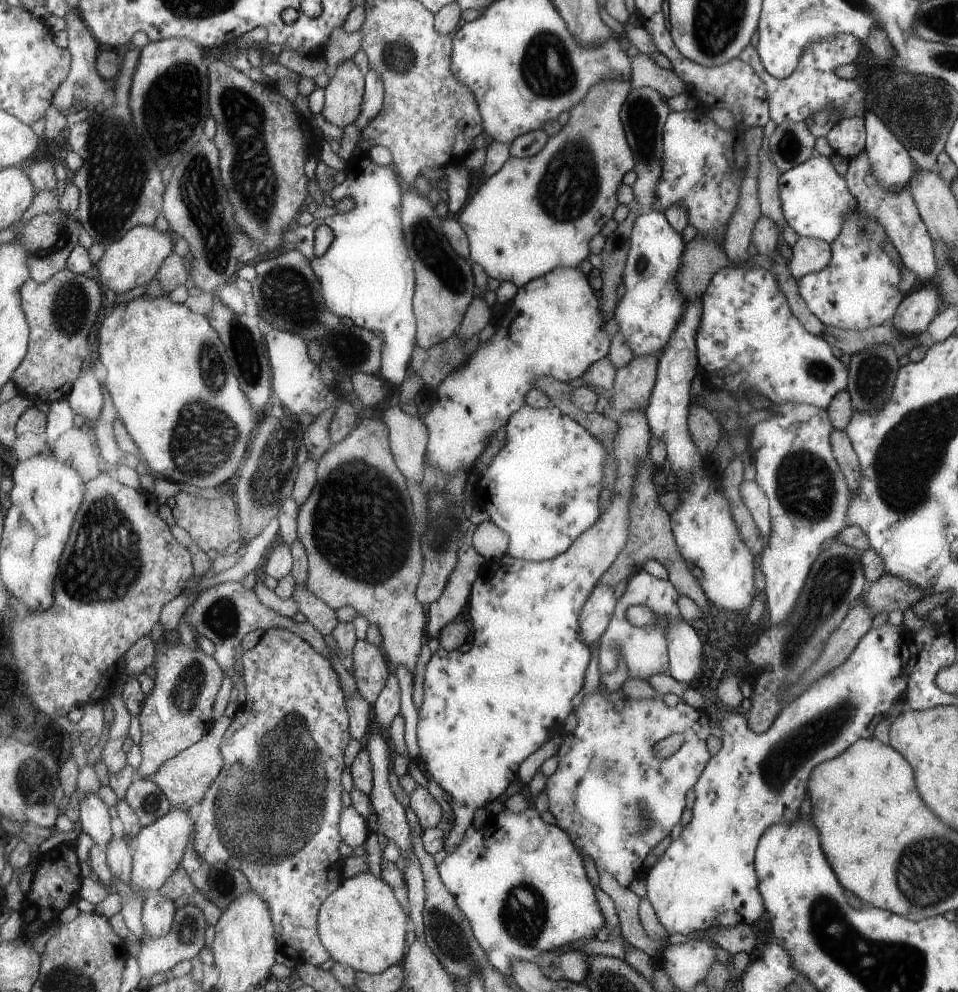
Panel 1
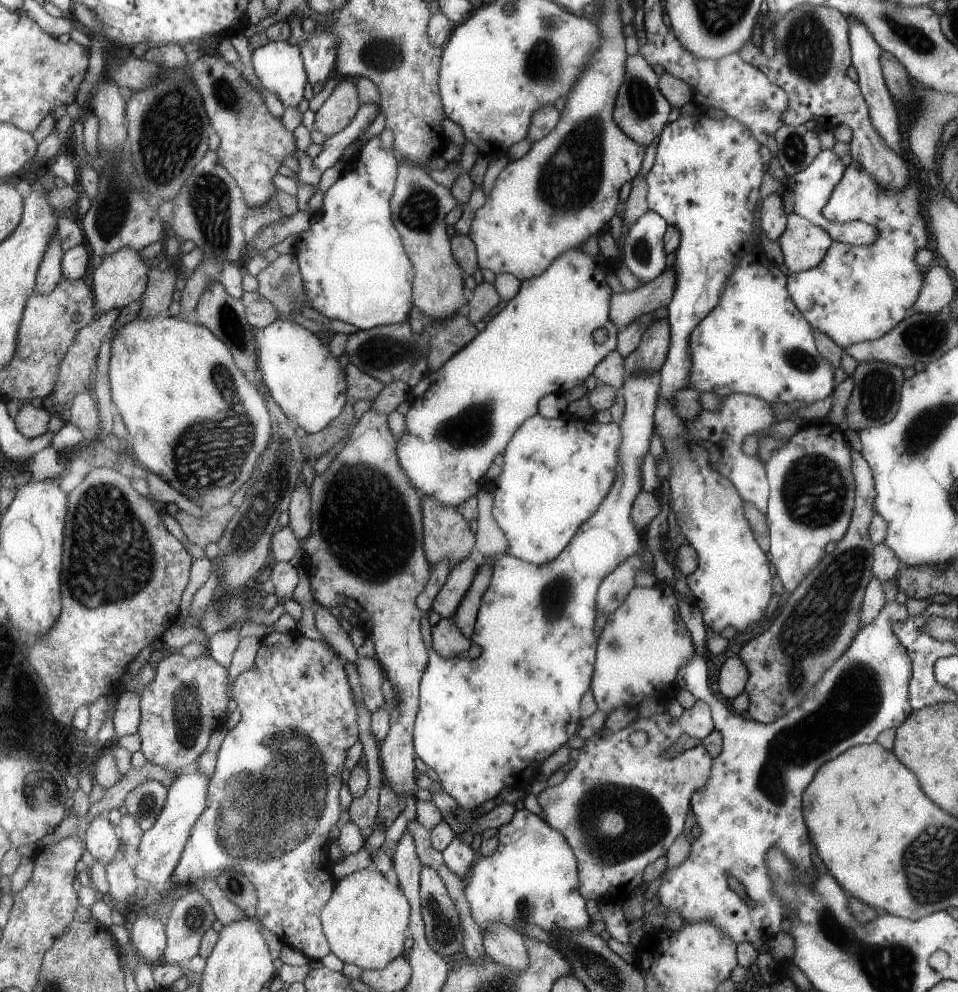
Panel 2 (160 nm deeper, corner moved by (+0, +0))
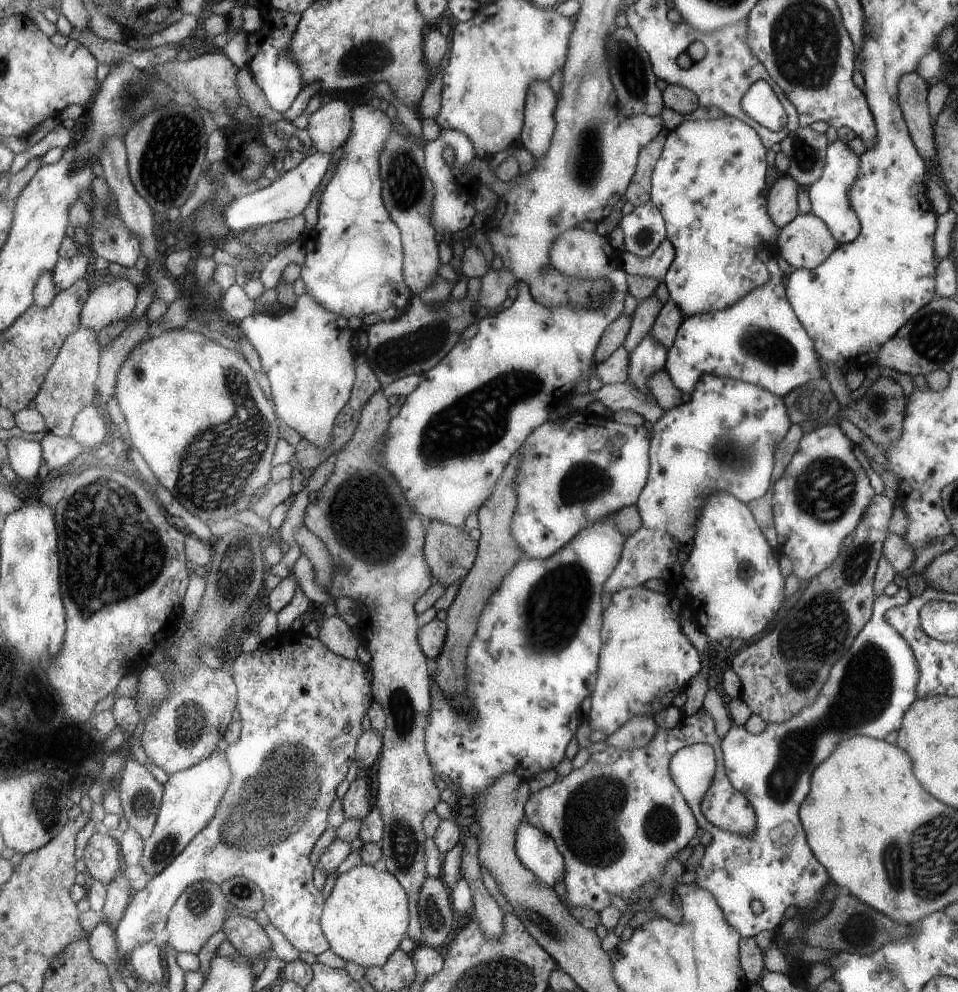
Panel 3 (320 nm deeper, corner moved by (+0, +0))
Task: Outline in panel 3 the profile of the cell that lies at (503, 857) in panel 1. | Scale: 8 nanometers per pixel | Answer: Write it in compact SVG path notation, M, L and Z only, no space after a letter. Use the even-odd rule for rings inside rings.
M525 820L518 824L515 833L514 851L523 866L527 867L527 870L530 870L536 876L538 883L552 888L557 880L562 880L565 877L565 860L558 850L557 843L547 833L531 826Z

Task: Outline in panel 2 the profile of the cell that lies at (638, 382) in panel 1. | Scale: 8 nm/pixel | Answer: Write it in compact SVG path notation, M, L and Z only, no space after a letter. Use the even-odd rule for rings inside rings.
M666 316L649 324L637 348L625 357L625 374L658 371L668 353L669 331Z

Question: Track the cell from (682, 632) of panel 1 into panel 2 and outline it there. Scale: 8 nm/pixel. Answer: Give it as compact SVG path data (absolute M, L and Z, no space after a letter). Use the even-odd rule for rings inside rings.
M895 599L887 601L881 610L877 613L877 616L868 625L860 628L859 634L856 634L855 642L851 641L851 650L847 650L847 654L843 654L843 658L839 658L839 662L834 662L822 677L810 688L809 692L803 696L803 700L793 709L788 710L782 717L775 719L770 723L758 723L753 719L745 720L740 714L733 713L729 708L725 707L717 698L713 696L707 687L707 666L705 665L705 658L699 655L693 654L690 659L679 668L677 672L677 689L688 690L696 699L703 699L710 706L710 714L714 717L715 728L722 734L722 747L721 751L715 757L714 764L711 765L710 773L705 784L705 788L701 790L694 790L691 793L691 810L696 816L696 824L699 826L701 832L699 837L690 845L689 855L682 863L680 863L676 868L666 869L666 872L661 878L661 886L656 894L659 898L659 906L663 909L676 910L683 921L709 921L714 923L716 927L719 927L729 938L734 939L736 943L750 942L756 944L761 942L763 939L769 937L772 938L779 932L779 924L781 920L786 916L786 910L781 904L781 901L772 893L770 889L772 887L772 880L770 874L768 873L768 868L766 867L766 850L771 847L777 847L795 867L801 871L803 874L803 880L807 883L811 883L816 878L816 870L813 868L811 863L811 848L808 845L808 835L805 819L802 815L802 794L805 792L805 788L813 780L814 774L819 768L827 761L838 756L844 750L849 749L853 745L860 744L871 744L875 743L875 738L882 730L887 730L887 728L897 728L910 716L912 708L910 707L909 701L909 684L910 684L910 674L913 672L911 670L910 657L907 654L906 647L902 645L902 641L898 638L898 633L893 630L895 624L899 624L907 615L909 611L906 606L899 604ZM727 878L735 878L741 886L743 886L743 892L745 893L745 900L736 894L729 884L727 884Z

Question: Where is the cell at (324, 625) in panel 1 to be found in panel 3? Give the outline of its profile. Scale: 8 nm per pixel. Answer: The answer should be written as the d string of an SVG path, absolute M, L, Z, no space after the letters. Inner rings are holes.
M337 614L323 619L318 626L318 639L333 653L346 659L355 659L361 641L352 633L351 627Z

